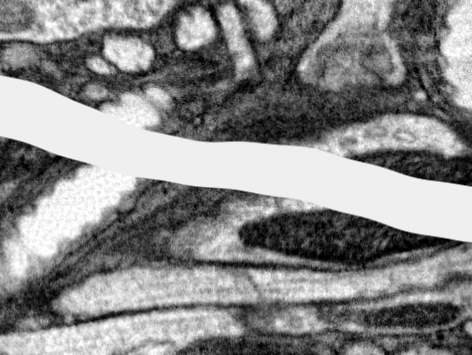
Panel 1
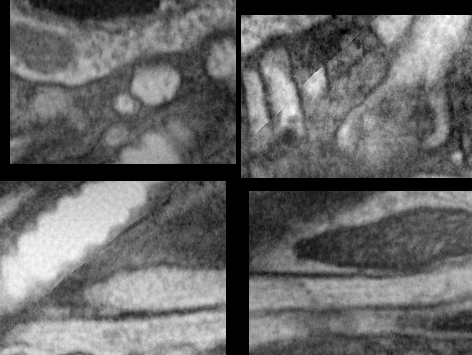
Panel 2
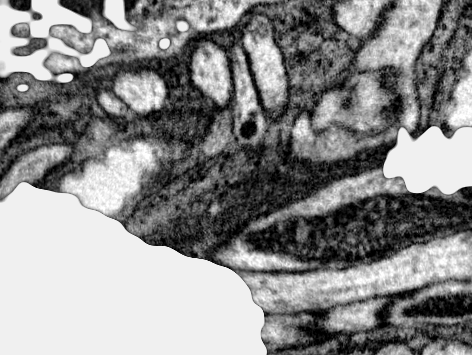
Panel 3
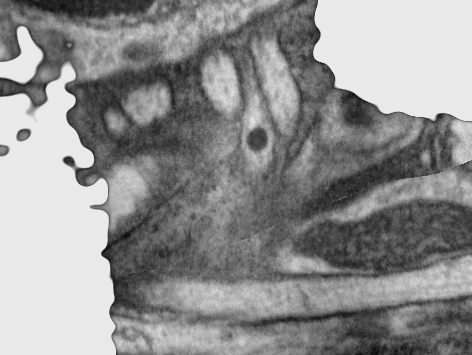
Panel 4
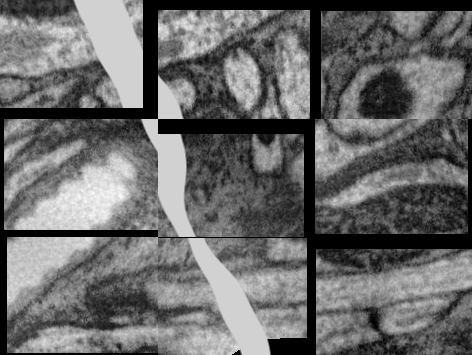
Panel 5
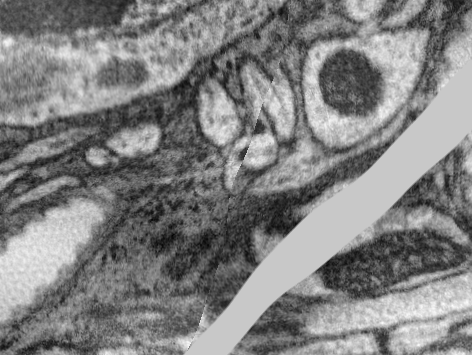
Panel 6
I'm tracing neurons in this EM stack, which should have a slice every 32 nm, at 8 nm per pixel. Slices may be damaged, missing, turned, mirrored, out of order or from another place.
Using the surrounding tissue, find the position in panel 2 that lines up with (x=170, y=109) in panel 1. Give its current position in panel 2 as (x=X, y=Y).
(x=193, y=148)

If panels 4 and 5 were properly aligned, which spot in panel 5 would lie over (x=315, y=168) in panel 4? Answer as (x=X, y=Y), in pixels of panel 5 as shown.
(x=332, y=143)

